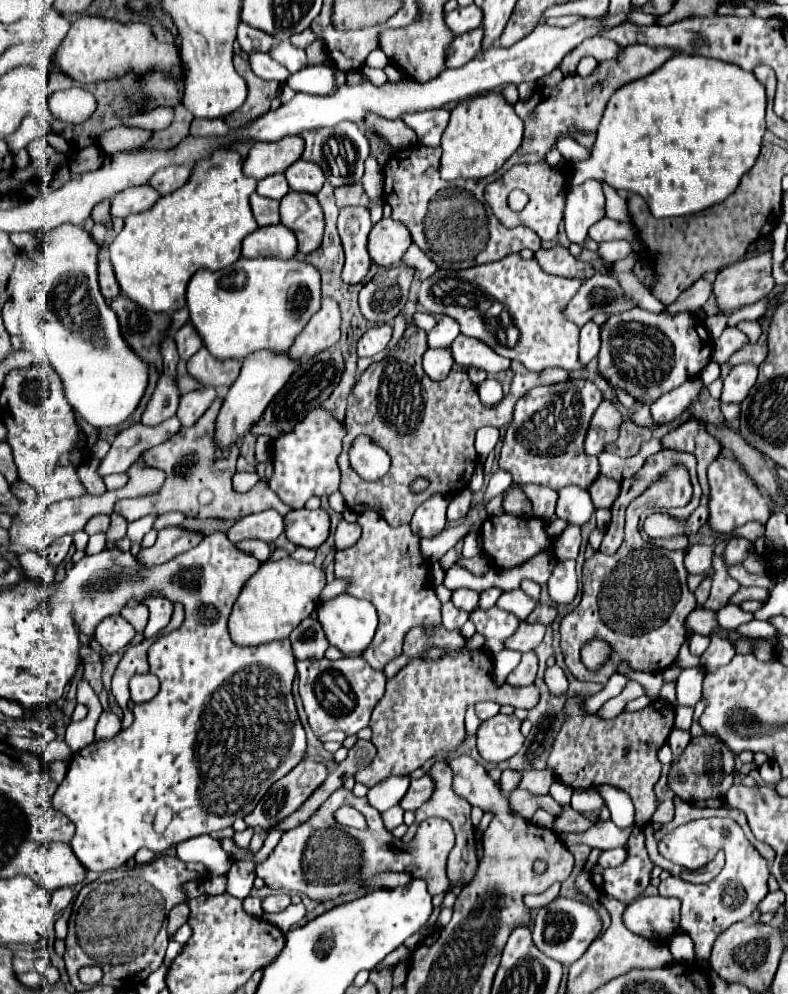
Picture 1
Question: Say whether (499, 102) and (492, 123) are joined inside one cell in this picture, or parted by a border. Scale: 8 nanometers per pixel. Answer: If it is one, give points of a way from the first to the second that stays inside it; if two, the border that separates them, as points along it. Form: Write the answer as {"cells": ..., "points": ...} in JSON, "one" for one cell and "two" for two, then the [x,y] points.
{"cells":"one","points":[[492,110]]}

